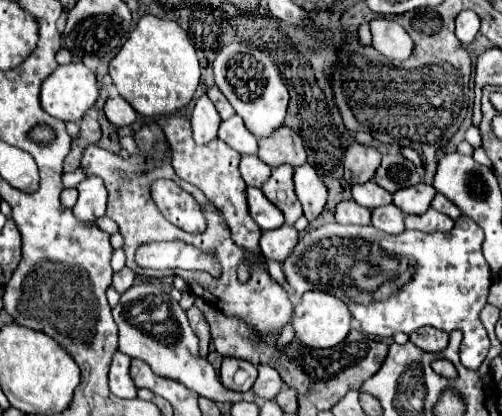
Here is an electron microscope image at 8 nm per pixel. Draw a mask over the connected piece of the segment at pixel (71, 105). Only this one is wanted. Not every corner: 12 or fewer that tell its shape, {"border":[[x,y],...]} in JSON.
{"border":[[57,66],[41,86],[43,110],[79,122],[97,96],[95,72]]}

